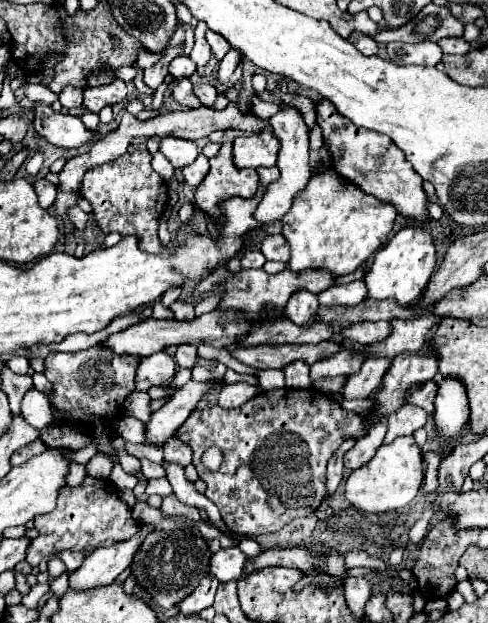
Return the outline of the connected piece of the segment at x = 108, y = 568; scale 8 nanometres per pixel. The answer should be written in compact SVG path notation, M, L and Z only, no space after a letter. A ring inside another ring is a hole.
M140 525L140 531L136 533L136 537L90 553L82 563L82 567L70 573L70 589L86 591L86 589L104 587L116 581L116 577L130 567L130 561L134 559L138 545L142 545L142 537L146 537L152 531L154 531L152 525Z

